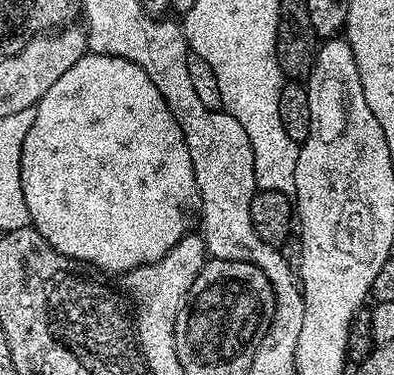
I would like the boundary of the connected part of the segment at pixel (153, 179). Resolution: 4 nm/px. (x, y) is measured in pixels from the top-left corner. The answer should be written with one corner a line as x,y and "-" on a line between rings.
87,53
43,97
33,108
35,122
27,132
27,138
23,141
23,157
21,158
21,184
23,185
23,197
29,210
29,221
37,232
59,253
71,257
78,264
90,263
98,267
101,273
120,273
130,271
136,267
142,267
148,263
154,263
167,254
184,235
194,230
195,220
199,215
201,196
197,193
197,182
191,165
191,153
187,149
187,141
167,105
163,101
163,93
155,89
155,81
139,69
131,61
123,57
111,57
110,55
94,55

